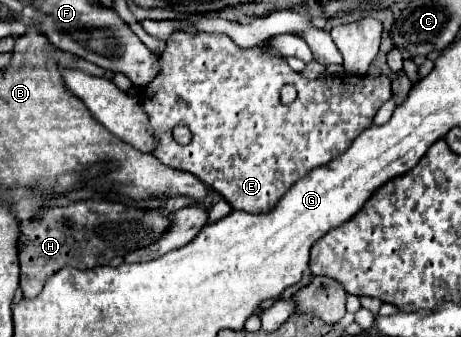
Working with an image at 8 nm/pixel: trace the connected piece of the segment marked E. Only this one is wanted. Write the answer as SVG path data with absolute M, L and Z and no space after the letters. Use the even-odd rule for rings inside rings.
M175 30L167 44L165 44L165 50L159 54L159 74L145 86L139 90L139 102L151 122L151 128L155 130L155 150L153 150L153 156L157 160L161 160L163 164L167 164L169 168L177 168L177 170L185 170L185 172L191 172L193 176L197 176L201 182L205 182L207 186L211 186L215 192L219 192L229 204L233 210L245 210L245 212L251 212L251 214L263 214L263 212L269 212L275 208L275 204L283 198L283 194L297 182L301 180L303 176L307 176L313 168L317 166L323 166L323 164L329 164L333 158L341 156L347 146L351 146L351 142L365 130L373 124L373 116L377 114L377 110L391 98L391 80L387 76L379 76L379 78L369 78L369 76L351 76L351 74L333 74L333 76L321 76L321 78L315 78L315 80L307 80L305 76L301 76L299 72L293 72L287 64L287 58L285 56L279 56L271 50L269 46L269 40L263 40L259 44L255 44L253 48L239 48L227 34L207 34L207 32L195 32L195 34L189 34L189 32L183 32L183 30ZM287 84L293 84L297 88L297 98L295 102L291 102L289 106L283 106L279 102L279 92L283 86ZM183 122L189 126L191 134L193 134L193 140L187 144L187 146L179 146L175 144L173 140L173 128Z

